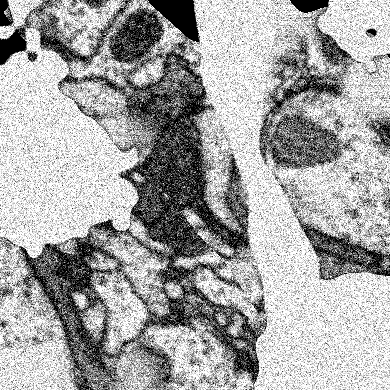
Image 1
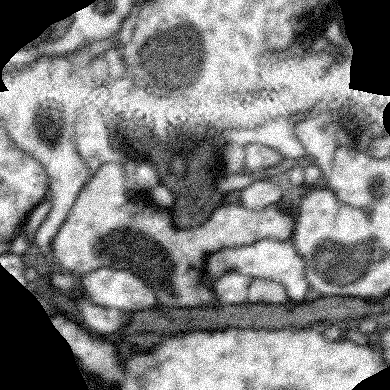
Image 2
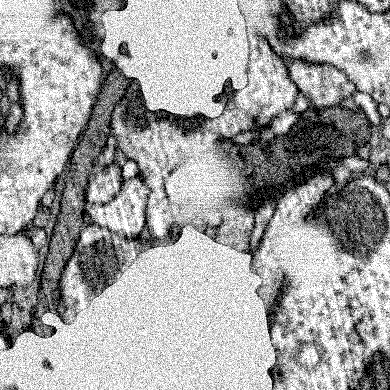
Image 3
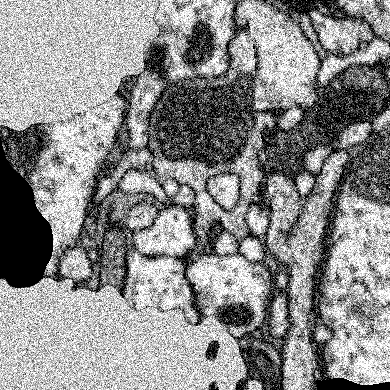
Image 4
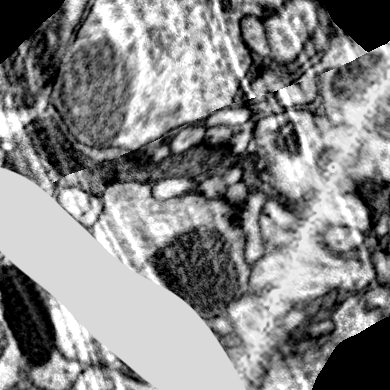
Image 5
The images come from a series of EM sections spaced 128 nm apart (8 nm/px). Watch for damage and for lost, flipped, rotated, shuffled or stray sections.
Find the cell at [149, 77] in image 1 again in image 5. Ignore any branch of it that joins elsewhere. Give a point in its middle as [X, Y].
[71, 200]

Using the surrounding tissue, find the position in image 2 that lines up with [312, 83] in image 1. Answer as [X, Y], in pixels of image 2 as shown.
[125, 34]

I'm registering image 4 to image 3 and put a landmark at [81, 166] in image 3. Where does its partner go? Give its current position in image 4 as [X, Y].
[119, 183]

